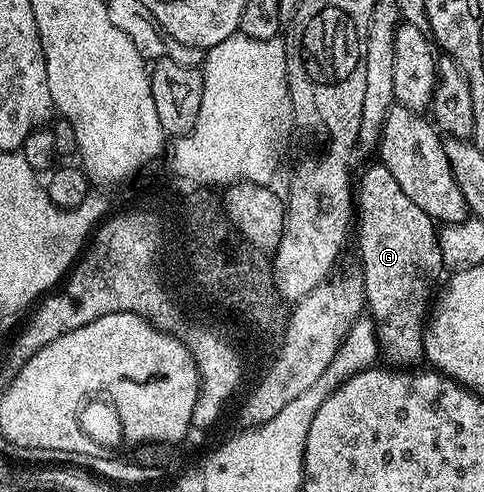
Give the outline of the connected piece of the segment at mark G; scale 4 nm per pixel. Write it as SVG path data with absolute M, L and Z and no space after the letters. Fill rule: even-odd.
M382 164L376 166L368 166L364 170L364 175L358 178L358 189L354 194L354 202L358 207L358 224L360 220L360 262L362 273L364 275L364 300L366 303L367 313L373 322L376 323L376 336L380 340L380 354L385 363L391 364L396 368L412 368L417 365L416 361L424 358L424 331L426 329L426 319L430 314L430 303L434 298L434 290L432 294L432 285L436 282L440 270L445 269L444 257L440 251L440 235L438 233L437 223L426 212L422 212L422 208L418 208L418 204L414 204L414 200L410 200L410 196L406 196L406 192L402 192L402 187L398 185L398 180L394 180L394 176L390 176L390 172Z

